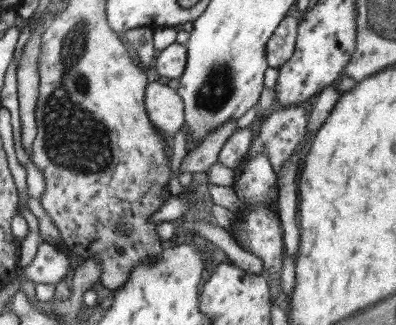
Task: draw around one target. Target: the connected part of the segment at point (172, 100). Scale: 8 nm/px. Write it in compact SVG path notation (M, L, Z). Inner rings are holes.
M152 82L145 90L145 106L150 122L168 136L167 152L172 156L171 138L180 128L185 128L185 108L180 94L168 85Z

